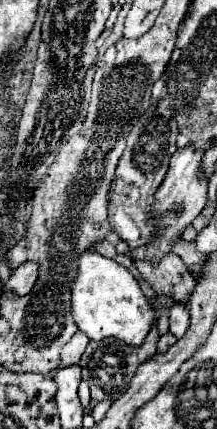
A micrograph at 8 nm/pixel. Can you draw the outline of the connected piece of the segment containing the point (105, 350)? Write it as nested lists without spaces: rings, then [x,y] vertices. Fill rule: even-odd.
[[[153,328],[149,332],[143,346],[139,346],[139,348],[123,346],[111,338],[103,340],[103,342],[89,342],[89,346],[79,362],[81,376],[89,384],[89,390],[91,390],[91,402],[85,408],[85,412],[91,412],[101,400],[117,400],[117,396],[121,396],[121,392],[125,392],[125,388],[129,388],[133,372],[137,372],[137,366],[143,364],[145,360],[149,360],[149,356],[155,356],[155,350],[157,350],[157,328]]]

